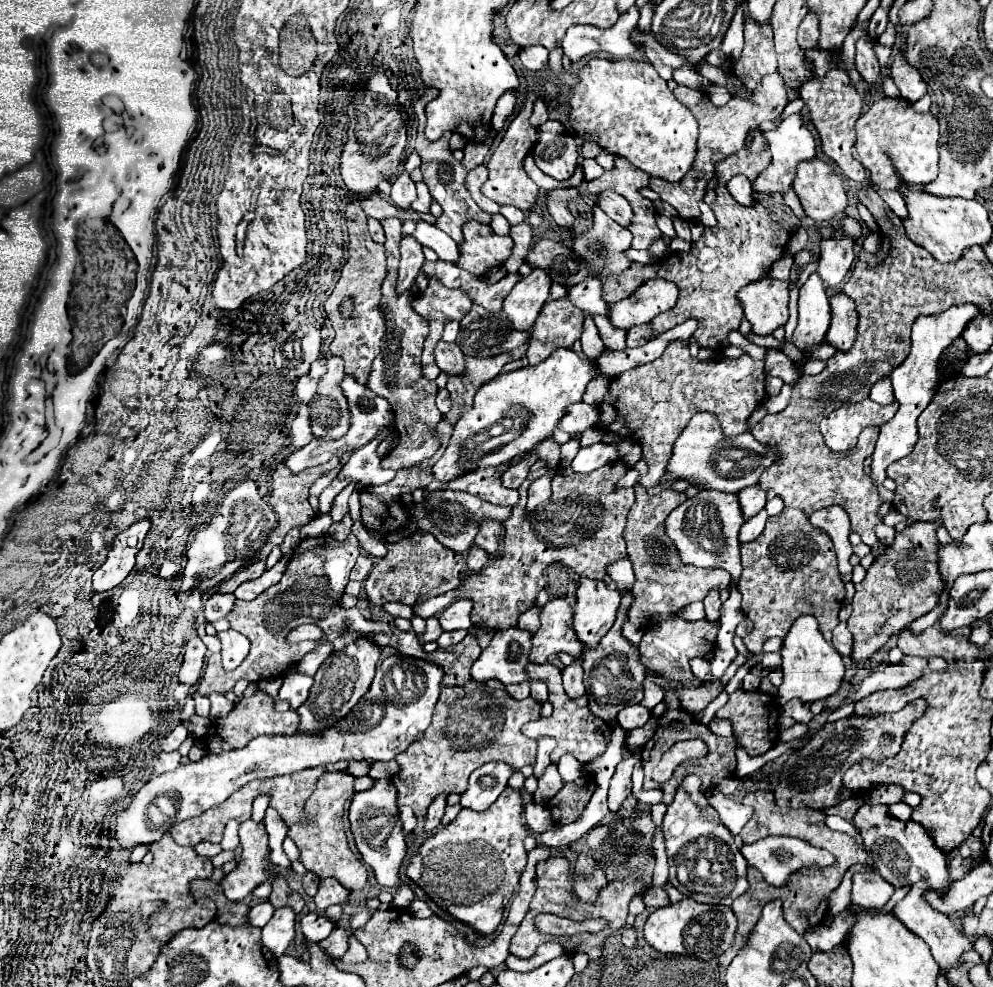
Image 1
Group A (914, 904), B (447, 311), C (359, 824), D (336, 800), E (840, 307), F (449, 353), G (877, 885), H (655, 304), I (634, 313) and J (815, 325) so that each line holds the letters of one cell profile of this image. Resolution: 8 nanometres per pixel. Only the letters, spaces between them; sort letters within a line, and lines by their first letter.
A
B
C
D
E
F
G
H I
J

